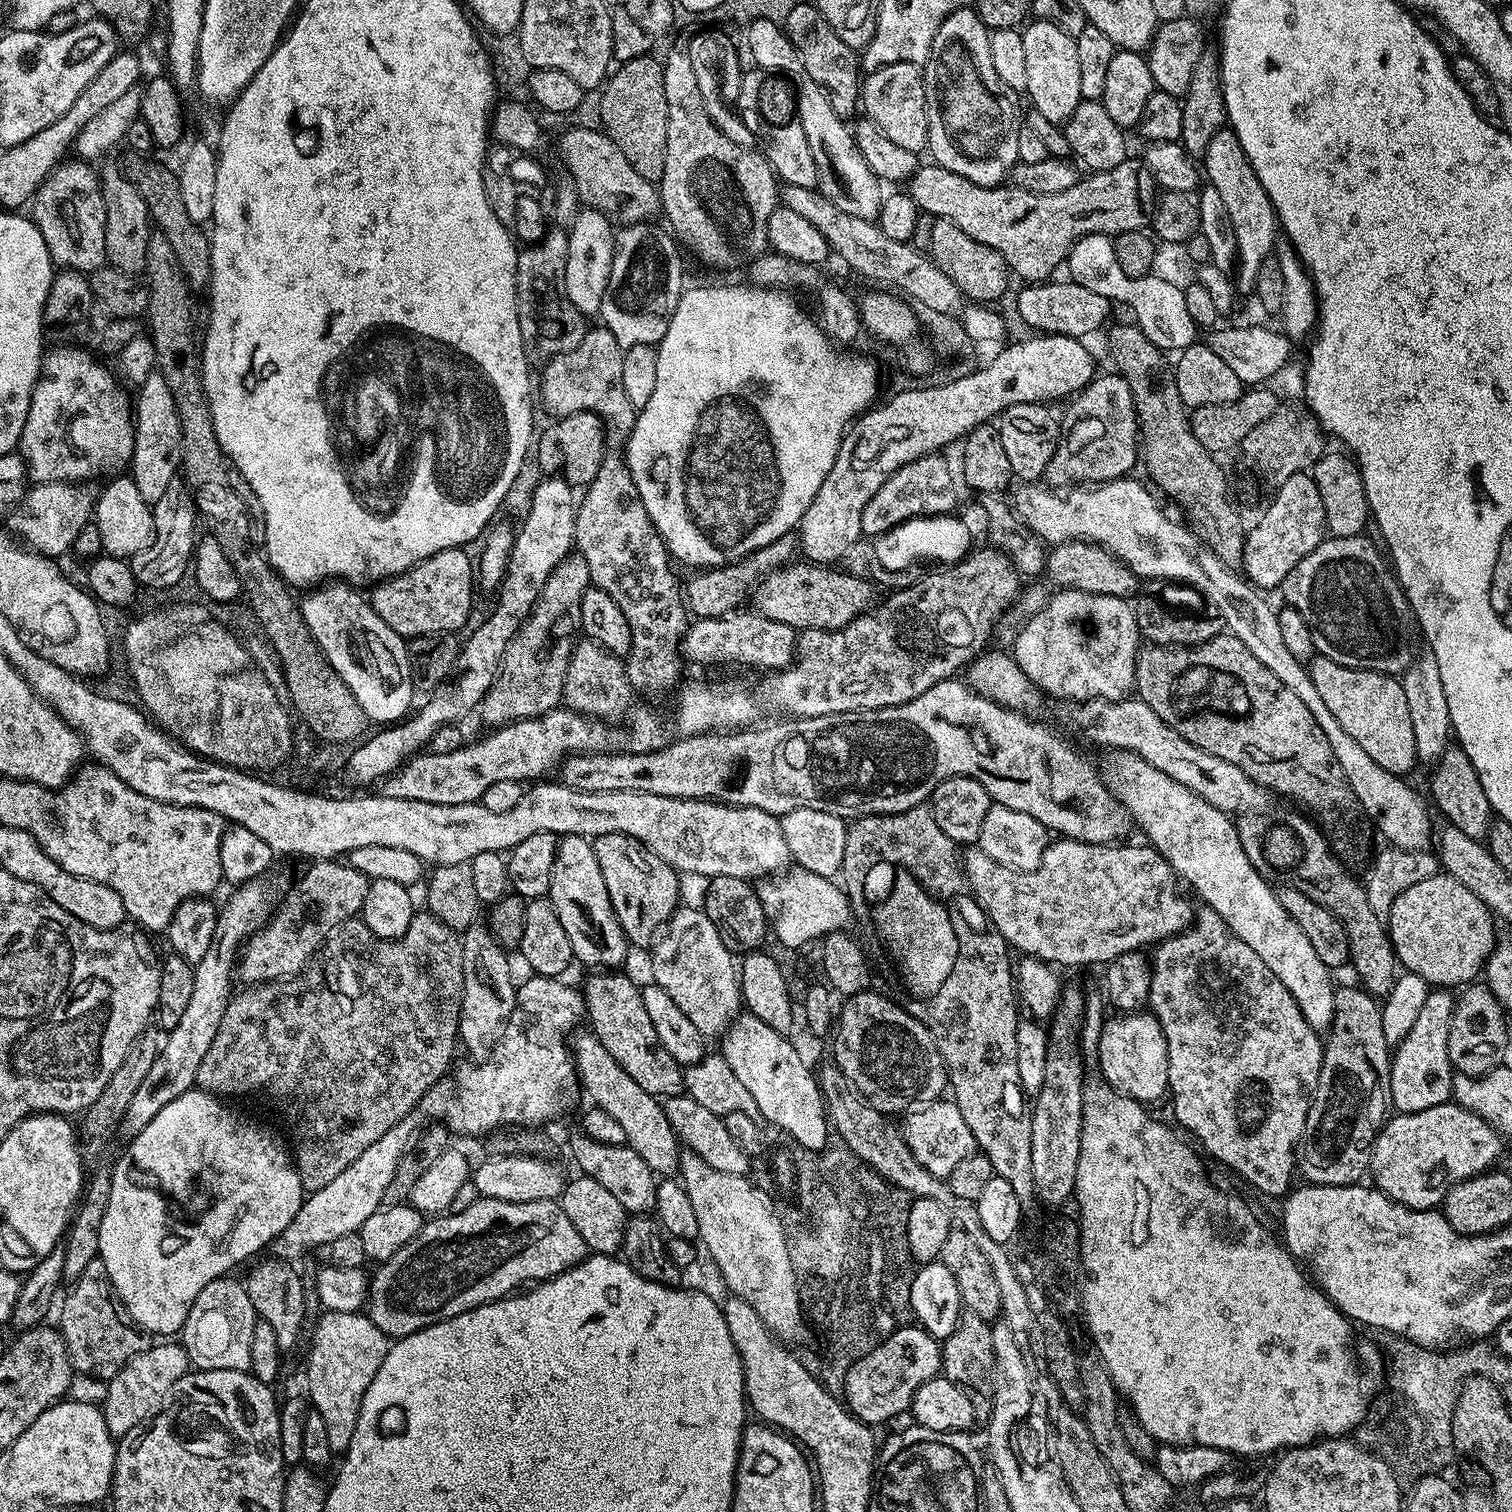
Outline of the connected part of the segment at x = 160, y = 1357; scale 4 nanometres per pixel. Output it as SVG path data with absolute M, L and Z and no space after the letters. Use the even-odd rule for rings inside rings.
M176 1342L154 1344L128 1360L118 1374L107 1381L106 1398L104 1404L101 1403L100 1406L103 1417L106 1418L107 1429L110 1430L113 1439L119 1440L127 1433L137 1431L140 1427L151 1423L157 1414L163 1412L168 1397L189 1368L187 1353Z

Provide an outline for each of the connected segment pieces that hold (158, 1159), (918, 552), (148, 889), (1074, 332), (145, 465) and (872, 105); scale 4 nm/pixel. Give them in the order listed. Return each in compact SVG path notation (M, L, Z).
M191 1090L175 1098L169 1105L158 1111L154 1120L137 1137L127 1145L124 1157L112 1168L112 1185L110 1186L110 1203L106 1206L106 1215L102 1217L102 1230L98 1234L100 1243L99 1259L106 1266L108 1282L112 1285L119 1301L128 1309L130 1318L137 1328L156 1338L172 1338L181 1331L186 1322L191 1304L202 1293L202 1288L220 1277L227 1277L231 1268L239 1266L243 1260L251 1261L255 1252L267 1249L277 1236L282 1236L286 1226L298 1214L304 1204L306 1189L302 1186L300 1175L296 1172L293 1157L271 1136L263 1132L256 1124L243 1120L236 1112L227 1108L221 1097L199 1090Z
M940 513L904 520L877 535L872 542L872 556L888 571L901 572L909 565L924 560L947 566L965 558L973 547L974 537L962 518L955 513Z
M87 766L81 767L79 771L73 775L72 779L68 781L67 784L64 785L63 788L44 788L43 790L36 790L36 784L34 784L34 790L28 790L28 788L14 788L14 792L12 790L8 790L8 792L2 792L2 794L6 794L6 798L10 800L12 798L12 794L14 794L14 804L20 804L20 808L16 806L14 808L14 816L6 816L6 822L14 822L14 826L20 822L22 826L28 826L26 830L26 834L30 834L34 837L34 839L38 842L38 846L42 846L42 850L46 854L50 854L50 858L54 858L54 862L58 862L58 866L62 866L62 870L66 870L70 874L74 874L78 878L86 878L87 880L93 880L94 882L98 882L102 886L110 886L110 890L114 890L114 894L118 894L118 898L122 898L122 906L124 907L127 919L129 921L135 922L141 929L147 930L149 933L155 934L155 932L163 933L165 929L167 929L168 924L174 918L174 914L178 910L178 906L182 906L184 902L187 900L194 900L197 898L204 898L207 897L209 894L208 892L212 892L215 890L219 884L222 884L222 877L220 874L220 847L222 846L222 838L224 837L224 830L226 827L226 821L224 817L219 816L218 814L214 814L210 810L206 810L205 808L192 808L189 804L167 804L165 800L156 800L152 796L147 796L146 794L138 794L138 790L134 790L131 788L129 784L126 783L125 780L122 778L118 778L115 776L113 772L111 772L108 768L103 766L95 766L96 768L87 768Z
M1067 279L1060 280L1057 284L1053 282L1032 282L1021 292L1015 293L1017 310L1022 318L1029 324L1032 330L1040 334L1051 334L1053 336L1075 336L1077 338L1087 337L1087 332L1092 332L1108 316L1110 301L1101 294L1094 294Z
M153 371L139 385L140 397L134 400L134 427L136 429L136 445L130 461L130 475L138 486L144 501L149 505L156 504L169 486L177 479L181 471L180 463L180 418L176 402L159 371Z
M894 62L867 73L862 80L862 108L867 119L880 127L898 146L920 154L928 147L928 111L921 65Z

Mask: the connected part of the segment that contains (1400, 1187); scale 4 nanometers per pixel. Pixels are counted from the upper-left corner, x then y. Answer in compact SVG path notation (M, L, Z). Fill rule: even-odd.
M1449 1102L1430 1106L1430 1110L1402 1112L1393 1115L1381 1128L1373 1142L1370 1176L1373 1176L1375 1187L1385 1192L1391 1200L1396 1200L1407 1208L1432 1210L1443 1205L1444 1196L1456 1184L1489 1171L1500 1156L1502 1136L1476 1113L1464 1109L1460 1104Z

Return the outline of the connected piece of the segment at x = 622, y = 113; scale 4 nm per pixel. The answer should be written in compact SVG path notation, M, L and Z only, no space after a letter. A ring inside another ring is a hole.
M639 56L625 60L607 77L600 96L600 120L603 131L626 154L630 166L642 178L658 182L666 166L666 86L664 66L652 56ZM604 92L604 93L603 93ZM604 123L604 124L603 124Z

